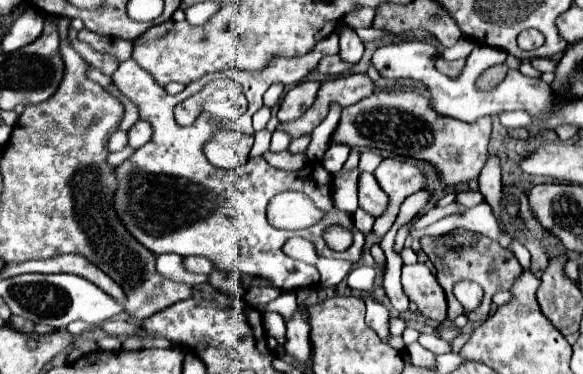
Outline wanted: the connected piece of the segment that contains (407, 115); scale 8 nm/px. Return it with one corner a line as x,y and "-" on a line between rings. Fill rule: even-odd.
377,92
343,108
339,132
335,132
333,142
351,148
377,148
395,156
423,160
435,168
445,186
457,186
459,182
475,180
483,170
489,156
487,142
491,128
491,118
477,120
475,124
461,124
459,120
439,116
419,92

